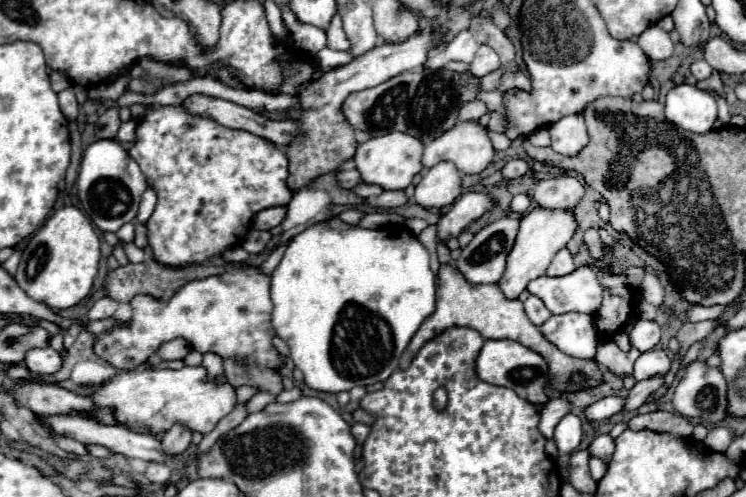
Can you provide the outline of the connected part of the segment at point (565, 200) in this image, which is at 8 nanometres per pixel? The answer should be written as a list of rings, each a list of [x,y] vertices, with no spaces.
[[[556,177],[538,181],[532,199],[542,209],[572,209],[584,195],[584,187],[576,177]]]

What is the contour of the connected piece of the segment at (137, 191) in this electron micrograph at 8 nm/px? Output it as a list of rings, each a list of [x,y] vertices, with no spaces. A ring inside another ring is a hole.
[[[114,139],[94,141],[82,157],[80,173],[76,179],[78,197],[86,215],[102,231],[118,231],[124,223],[134,221],[138,213],[140,197],[146,189],[146,177],[138,169],[136,161],[124,151],[124,147]]]

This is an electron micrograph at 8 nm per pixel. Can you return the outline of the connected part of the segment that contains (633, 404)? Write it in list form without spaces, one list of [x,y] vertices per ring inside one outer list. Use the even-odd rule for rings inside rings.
[[[654,377],[654,379],[646,379],[634,385],[634,389],[628,393],[628,397],[624,399],[624,411],[634,411],[640,405],[646,403],[646,399],[650,397],[650,393],[654,393],[660,385],[662,385],[662,377]]]

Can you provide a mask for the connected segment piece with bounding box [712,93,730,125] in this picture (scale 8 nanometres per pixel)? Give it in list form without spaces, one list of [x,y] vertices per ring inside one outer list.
[[[712,93],[716,103],[718,103],[718,119],[724,123],[724,125],[730,125],[730,111],[728,111],[728,105],[726,105],[726,99],[718,93]]]

